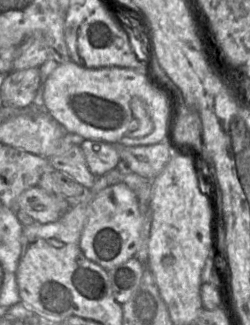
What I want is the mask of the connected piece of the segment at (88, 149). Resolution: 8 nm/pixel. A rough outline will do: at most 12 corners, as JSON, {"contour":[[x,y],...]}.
{"contour":[[80,140],[87,166],[96,177],[117,168],[113,144]]}

